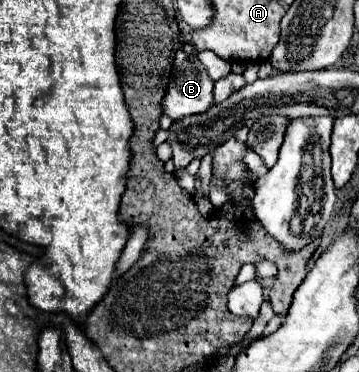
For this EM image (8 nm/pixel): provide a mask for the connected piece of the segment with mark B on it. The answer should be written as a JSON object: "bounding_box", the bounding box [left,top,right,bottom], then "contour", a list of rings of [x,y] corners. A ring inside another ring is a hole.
{"bounding_box":[163,47,213,119],"contour":[[[180,47],[175,53],[171,83],[163,99],[163,113],[171,119],[181,119],[205,113],[213,105],[213,79],[195,55],[187,55]]]}

